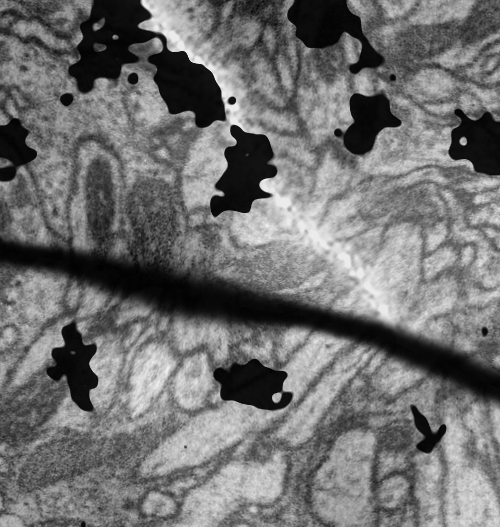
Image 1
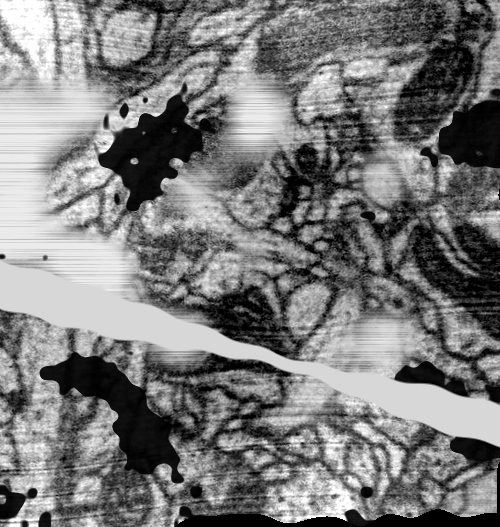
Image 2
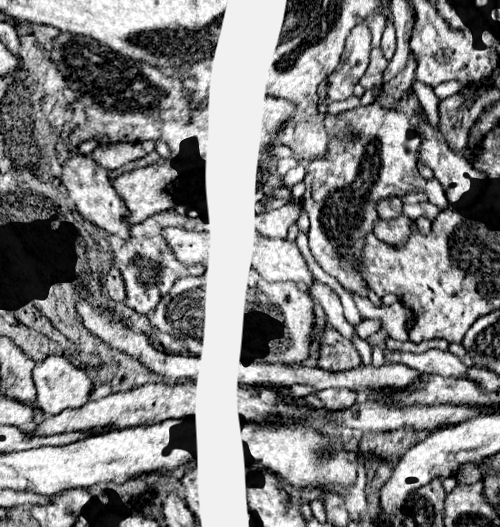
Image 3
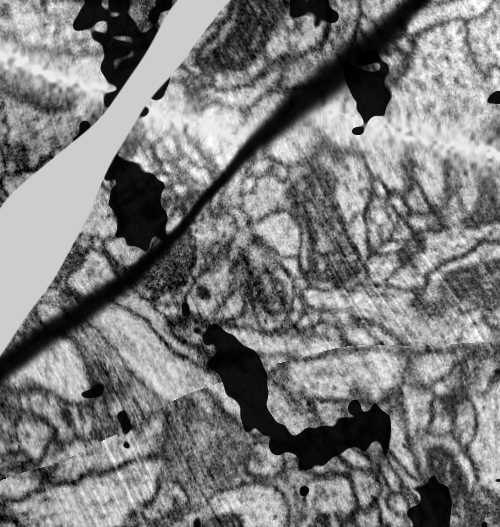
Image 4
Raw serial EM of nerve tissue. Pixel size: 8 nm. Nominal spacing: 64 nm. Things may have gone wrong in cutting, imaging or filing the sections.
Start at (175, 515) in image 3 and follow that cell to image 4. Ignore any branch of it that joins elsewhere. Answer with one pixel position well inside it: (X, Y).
(267, 459)

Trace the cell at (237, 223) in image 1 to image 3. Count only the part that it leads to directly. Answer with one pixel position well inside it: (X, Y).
(276, 260)

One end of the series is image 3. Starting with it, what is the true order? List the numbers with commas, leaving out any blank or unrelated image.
3, 2, 4, 1

